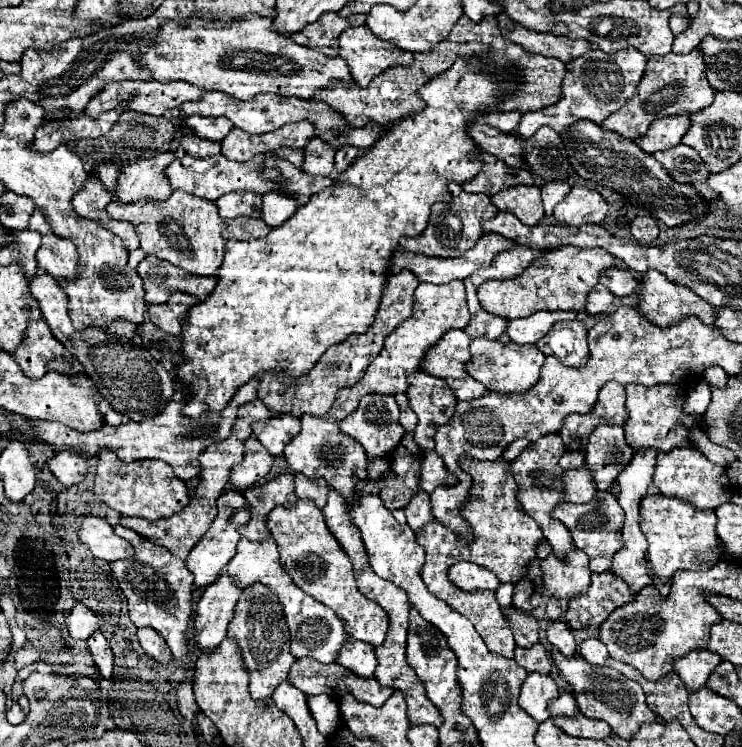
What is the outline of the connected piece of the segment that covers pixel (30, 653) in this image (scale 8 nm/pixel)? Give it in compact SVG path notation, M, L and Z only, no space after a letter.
M26 640L24 648L22 648L22 650L18 650L18 654L16 654L16 668L20 670L20 668L24 668L26 664L36 662L36 660L44 660L44 656L42 656L42 652L40 652L40 650L36 650L36 648L32 646L32 642L28 642L28 640Z

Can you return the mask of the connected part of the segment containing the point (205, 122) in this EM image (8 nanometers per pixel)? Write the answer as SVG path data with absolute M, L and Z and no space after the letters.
M188 116L182 118L184 126L188 130L192 130L196 136L206 138L206 140L214 140L214 142L222 142L226 138L226 134L230 132L230 128L234 126L230 120L220 118L208 118L208 116Z

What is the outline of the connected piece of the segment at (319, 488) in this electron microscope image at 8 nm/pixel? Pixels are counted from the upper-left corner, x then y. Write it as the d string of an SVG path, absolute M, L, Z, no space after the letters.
M298 472L296 474L296 496L316 500L316 504L320 504L320 508L324 508L326 498L328 498L328 484L322 478L310 480L308 476Z

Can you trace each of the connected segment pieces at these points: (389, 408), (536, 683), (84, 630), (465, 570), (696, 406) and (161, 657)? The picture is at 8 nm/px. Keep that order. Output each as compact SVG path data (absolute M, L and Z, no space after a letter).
M368 394L368 396L364 396L360 400L356 412L352 412L344 420L340 420L338 426L340 426L340 430L344 434L358 440L364 446L368 456L382 456L388 450L394 450L400 444L402 436L404 436L404 428L400 426L398 418L400 418L400 410L398 410L398 404L396 404L396 400L392 396Z
M530 674L522 684L522 692L518 704L538 722L548 718L548 700L560 696L556 682L550 676Z
M76 604L68 616L68 632L72 638L86 640L98 630L100 616L84 604Z
M456 562L450 568L450 580L466 592L474 592L474 590L496 592L496 588L500 586L500 580L492 572L488 572L486 568L480 568L478 564L472 564L472 562Z
M700 380L692 388L692 392L688 394L688 400L684 404L684 410L688 410L690 414L704 414L706 408L708 408L708 404L710 404L710 398L712 398L710 386L704 380Z
M138 628L138 640L140 640L140 646L144 648L144 652L148 656L152 656L156 662L168 664L172 660L172 652L170 652L166 640L158 632L152 632L150 628Z

